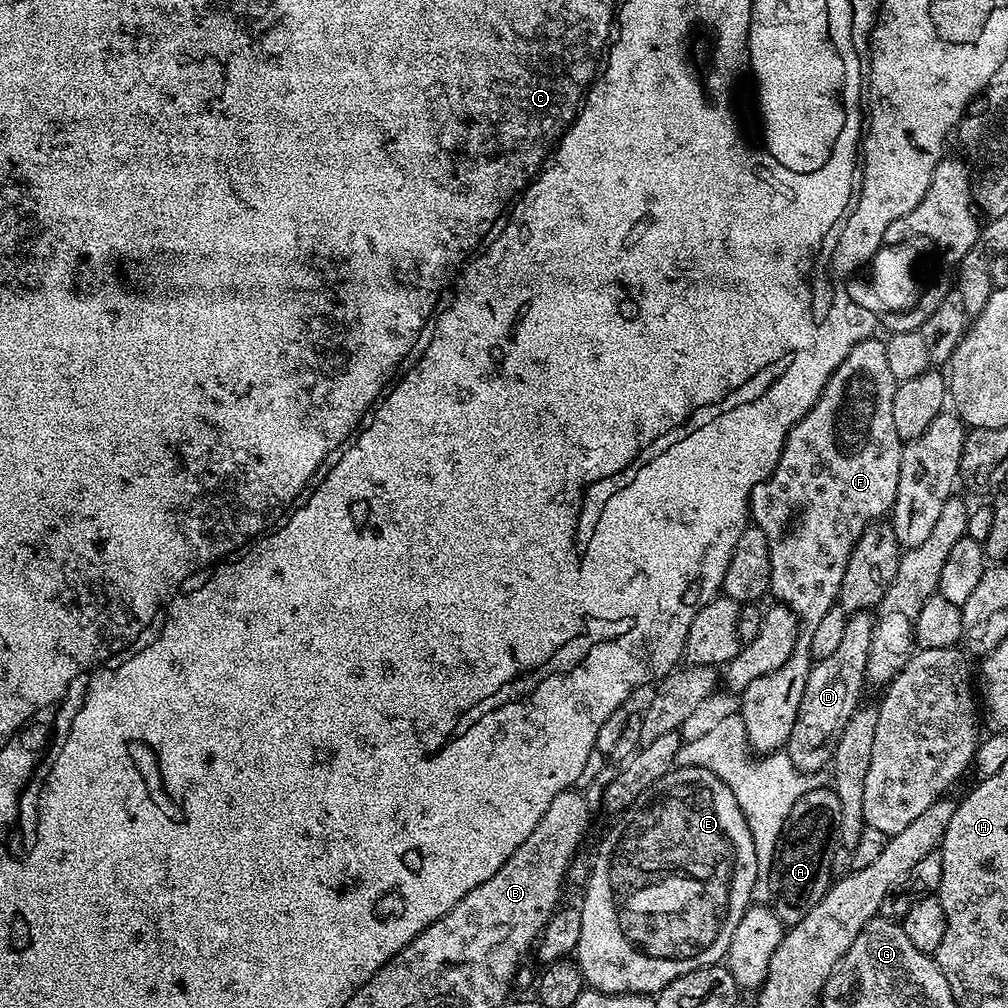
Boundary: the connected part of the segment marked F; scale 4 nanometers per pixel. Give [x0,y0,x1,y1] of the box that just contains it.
[738,339,902,754]

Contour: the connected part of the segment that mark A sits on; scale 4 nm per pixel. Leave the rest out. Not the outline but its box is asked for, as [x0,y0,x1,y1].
[768,787,840,926]

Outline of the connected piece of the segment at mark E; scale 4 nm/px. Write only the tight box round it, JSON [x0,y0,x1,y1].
[574,766,760,996]

